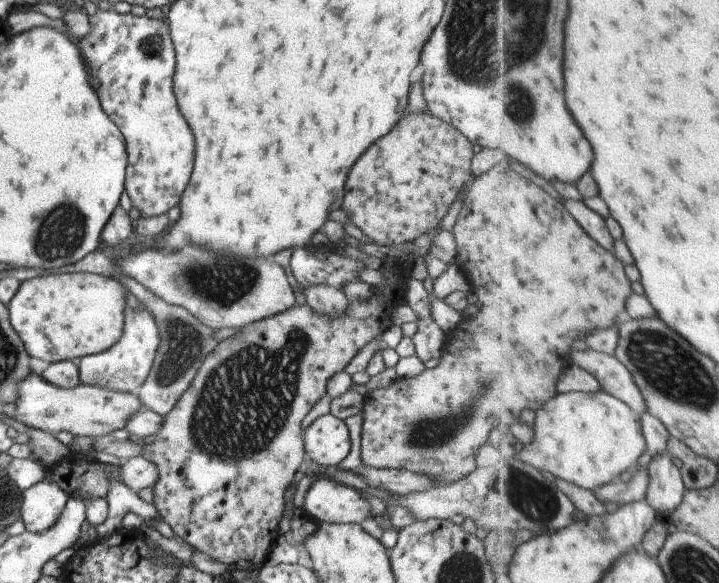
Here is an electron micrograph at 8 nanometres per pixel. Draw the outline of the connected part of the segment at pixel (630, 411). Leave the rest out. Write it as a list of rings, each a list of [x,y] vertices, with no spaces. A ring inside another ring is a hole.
[[[605,389],[600,392],[559,393],[538,411],[538,417],[534,422],[536,440],[531,445],[520,446],[515,452],[515,459],[596,492],[600,487],[618,480],[624,472],[634,472],[638,467],[648,443],[642,430],[641,417],[641,413],[636,412],[626,401]]]

